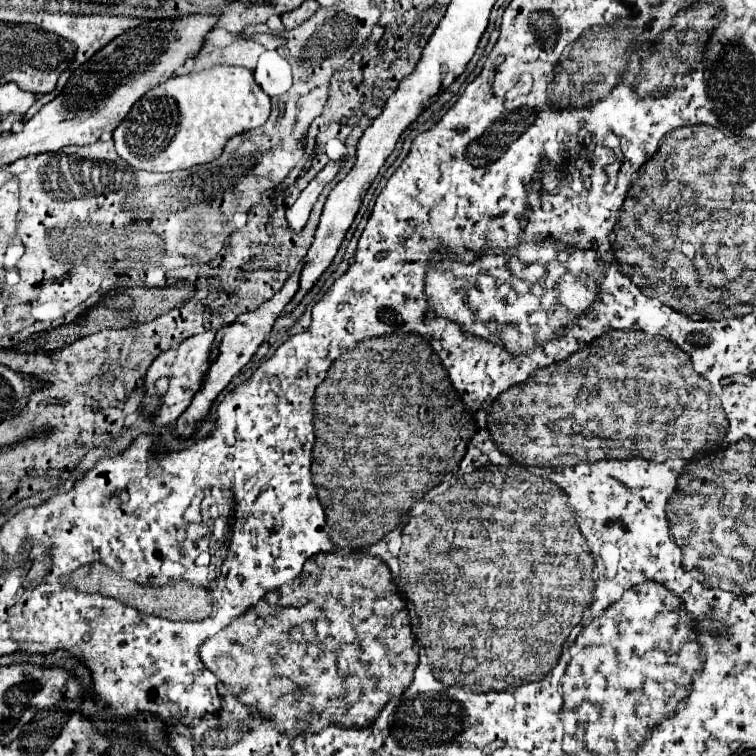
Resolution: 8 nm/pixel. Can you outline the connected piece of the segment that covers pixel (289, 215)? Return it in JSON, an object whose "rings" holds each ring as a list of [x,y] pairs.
{"rings":[[[330,161],[310,183],[308,187],[300,193],[300,197],[296,199],[296,203],[292,207],[288,207],[286,211],[286,221],[288,221],[288,227],[294,231],[294,233],[300,233],[302,227],[306,225],[308,217],[310,217],[310,211],[316,203],[316,199],[320,197],[322,189],[340,173],[342,169],[342,161]]]}

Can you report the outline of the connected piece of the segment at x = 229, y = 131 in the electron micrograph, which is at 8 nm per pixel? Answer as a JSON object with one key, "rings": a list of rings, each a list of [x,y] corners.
{"rings":[[[218,65],[200,73],[190,73],[182,77],[170,77],[160,87],[148,91],[138,99],[124,121],[114,131],[114,145],[118,155],[134,169],[144,169],[152,173],[170,173],[178,169],[190,169],[200,163],[210,163],[220,157],[224,145],[244,131],[264,125],[270,117],[270,97],[258,87],[252,71],[244,67]]]}

